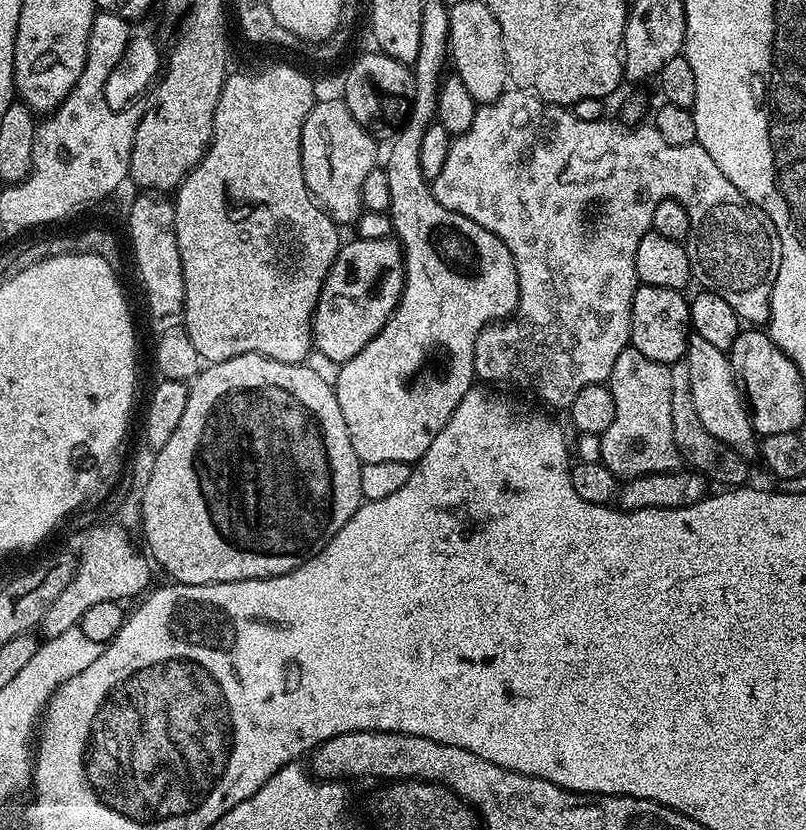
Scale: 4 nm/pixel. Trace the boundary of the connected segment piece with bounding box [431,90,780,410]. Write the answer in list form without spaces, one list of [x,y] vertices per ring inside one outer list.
[[[519,90],[505,91],[492,104],[481,104],[474,114],[474,122],[470,130],[453,139],[450,154],[446,154],[446,166],[442,166],[442,174],[431,181],[432,193],[446,210],[454,210],[490,230],[498,238],[502,238],[504,245],[510,250],[514,258],[514,266],[518,274],[518,306],[514,315],[503,321],[484,328],[478,334],[478,342],[474,342],[474,370],[475,379],[488,386],[504,386],[513,384],[516,388],[525,388],[533,392],[540,400],[545,400],[552,408],[571,409],[578,390],[591,384],[603,384],[607,381],[610,370],[622,354],[622,350],[629,347],[632,338],[632,303],[638,287],[634,258],[638,254],[638,242],[644,233],[649,231],[650,224],[646,219],[646,208],[640,205],[640,196],[652,196],[652,204],[663,200],[677,200],[683,204],[686,214],[690,218],[692,234],[690,237],[690,255],[692,258],[692,275],[695,283],[700,283],[701,289],[716,292],[734,306],[734,314],[738,314],[741,321],[748,326],[764,326],[768,323],[768,316],[772,312],[772,291],[776,281],[776,268],[780,264],[780,239],[774,222],[758,206],[751,204],[746,197],[718,170],[714,158],[706,154],[704,147],[698,143],[686,146],[670,146],[666,138],[651,123],[644,122],[639,126],[629,126],[615,119],[601,118],[594,122],[582,122],[567,107],[559,104],[548,104],[537,96]]]

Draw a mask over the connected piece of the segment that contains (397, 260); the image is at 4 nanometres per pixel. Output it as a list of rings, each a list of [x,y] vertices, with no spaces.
[[[352,238],[352,241],[341,243],[340,252],[334,258],[330,270],[326,274],[326,282],[316,299],[316,309],[312,315],[312,347],[317,352],[326,354],[326,358],[334,358],[334,362],[345,364],[354,354],[361,352],[365,346],[386,326],[386,322],[394,314],[404,289],[404,252],[400,241],[386,238]]]

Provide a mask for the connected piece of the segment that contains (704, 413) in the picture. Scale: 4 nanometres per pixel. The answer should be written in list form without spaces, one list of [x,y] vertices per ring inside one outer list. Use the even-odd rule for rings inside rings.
[[[692,334],[688,338],[684,359],[690,366],[690,398],[694,398],[694,410],[698,410],[702,426],[706,426],[714,438],[726,442],[726,446],[733,448],[740,456],[755,457],[758,437],[752,429],[752,417],[748,414],[748,405],[736,379],[736,372],[732,369],[729,353],[718,350],[718,346],[706,342],[706,338]]]

